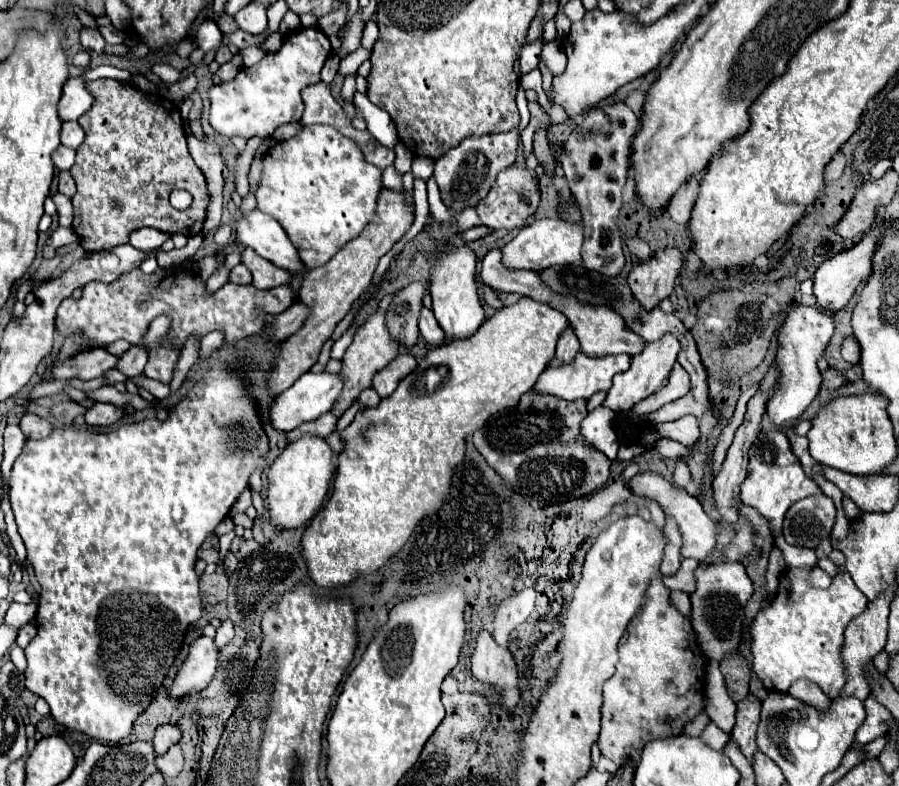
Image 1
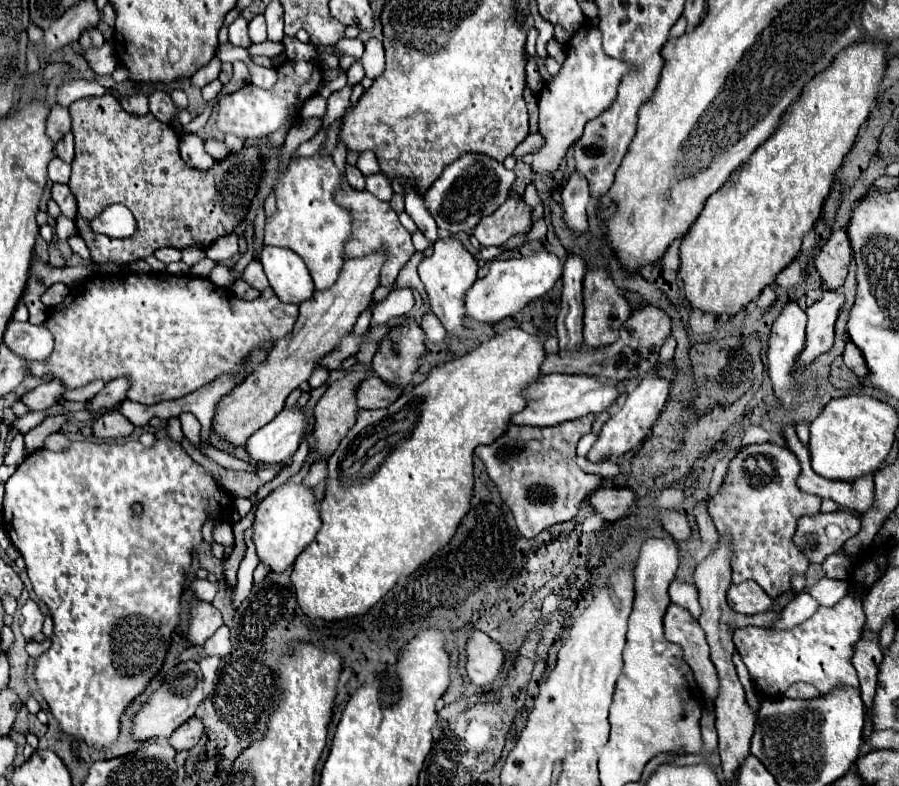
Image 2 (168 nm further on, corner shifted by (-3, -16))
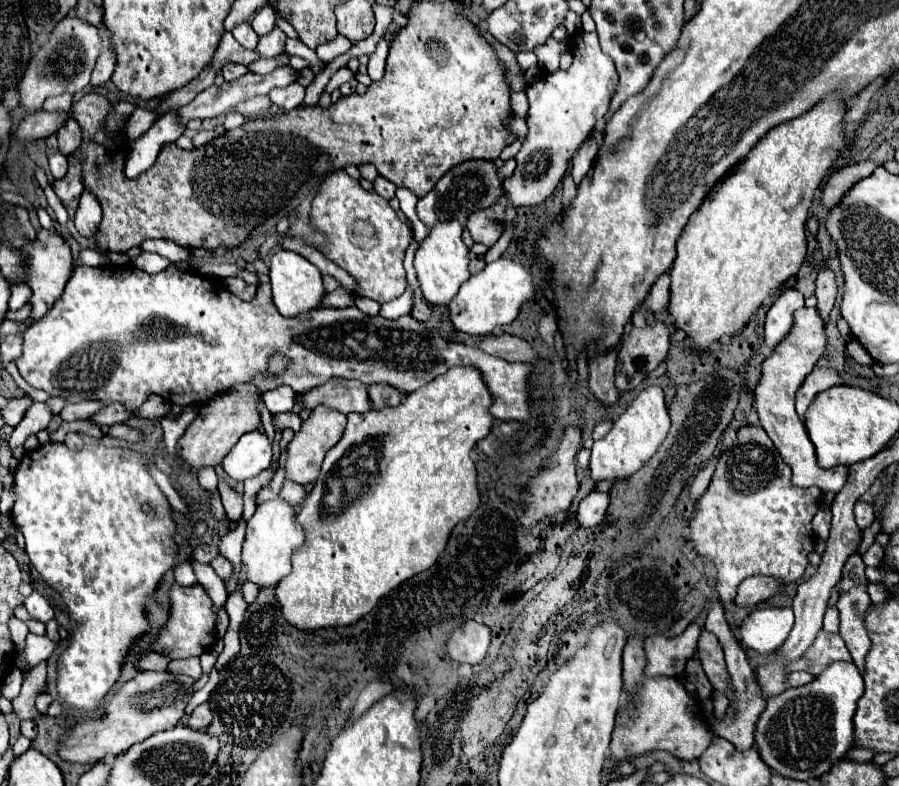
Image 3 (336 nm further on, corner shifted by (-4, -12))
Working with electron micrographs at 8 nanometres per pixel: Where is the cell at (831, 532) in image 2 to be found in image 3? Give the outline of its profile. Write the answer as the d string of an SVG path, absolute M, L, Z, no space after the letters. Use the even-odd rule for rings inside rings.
M858 500L858 504L854 506L854 514L856 514L858 528L864 530L864 528L868 528L874 522L874 504Z

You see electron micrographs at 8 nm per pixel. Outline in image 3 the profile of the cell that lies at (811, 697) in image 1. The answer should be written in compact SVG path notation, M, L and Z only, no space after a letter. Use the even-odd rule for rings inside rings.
M790 672L788 674L790 686L804 686L804 684L808 684L812 680L814 680L814 676L810 672Z

